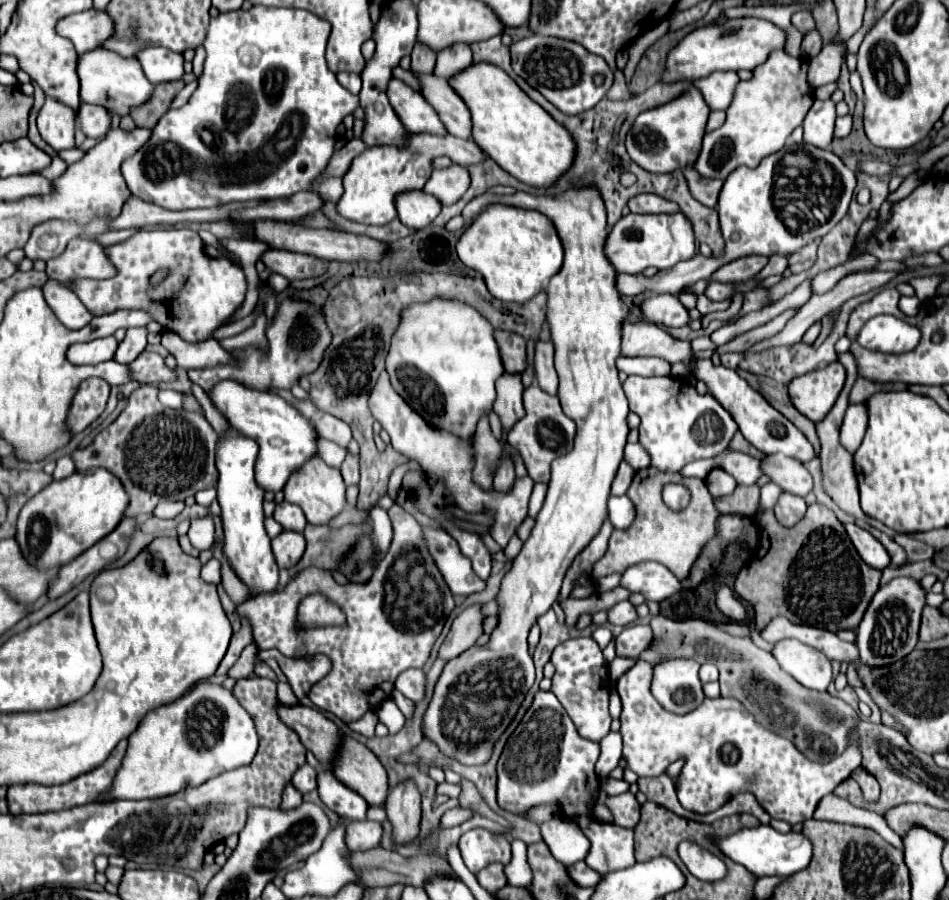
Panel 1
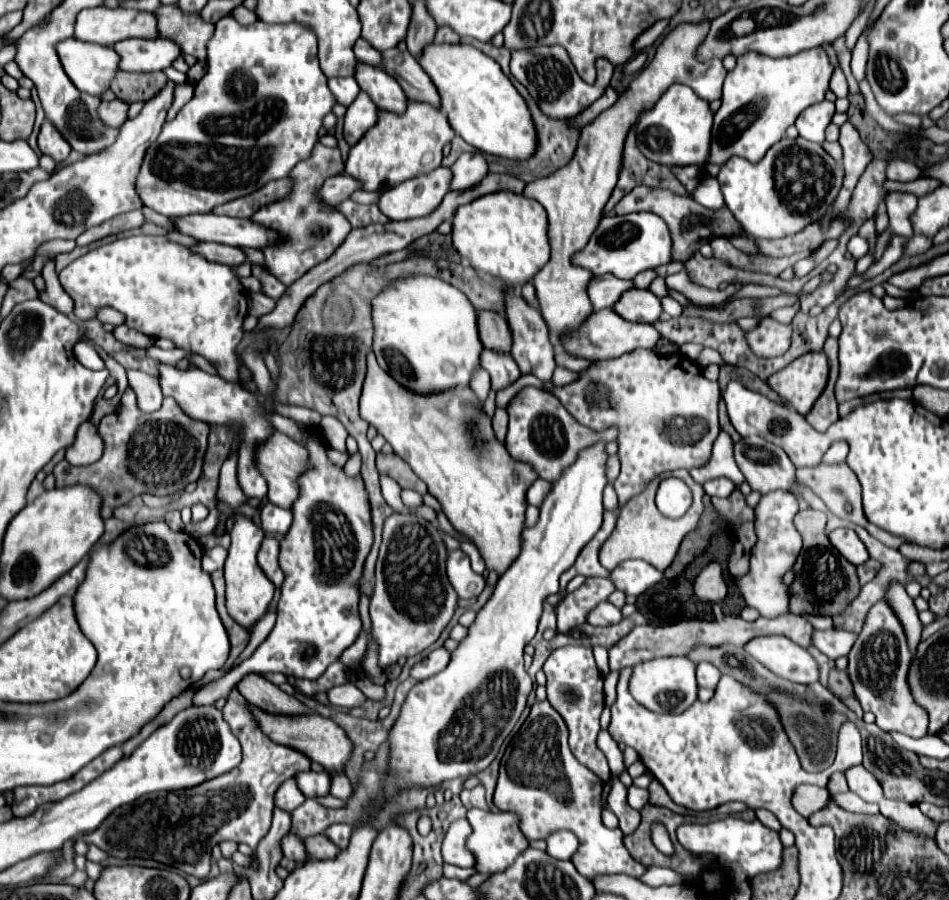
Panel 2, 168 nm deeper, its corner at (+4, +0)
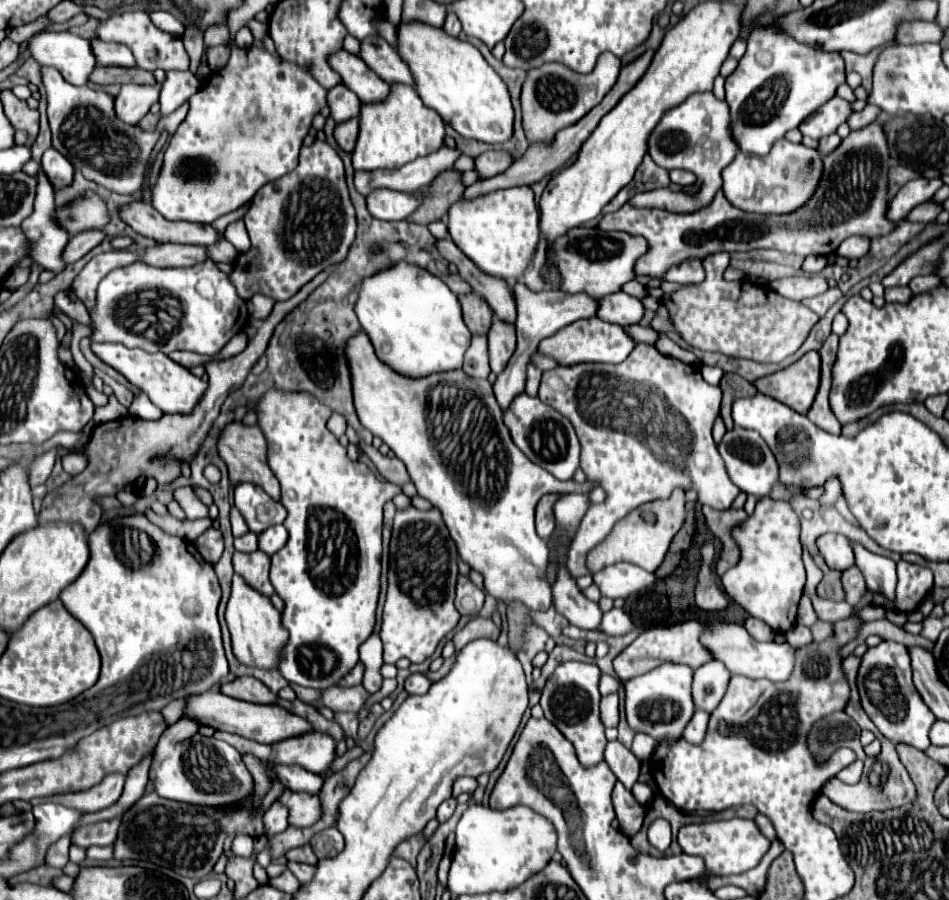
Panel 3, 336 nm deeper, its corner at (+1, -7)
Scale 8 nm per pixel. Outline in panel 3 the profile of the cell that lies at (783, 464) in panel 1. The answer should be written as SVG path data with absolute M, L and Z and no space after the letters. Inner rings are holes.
M735 426L733 430L727 430L727 434L723 436L723 442L719 444L719 454L725 460L725 466L727 466L727 472L731 474L731 480L745 494L753 494L757 498L763 498L763 496L769 496L777 484L781 484L779 464L777 464L773 452L769 450L767 442L753 430L745 430L739 426Z

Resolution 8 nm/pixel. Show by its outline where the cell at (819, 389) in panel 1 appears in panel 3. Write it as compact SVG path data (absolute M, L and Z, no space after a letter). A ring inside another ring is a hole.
M811 352L805 354L799 362L791 364L787 370L761 378L759 382L755 382L755 388L771 398L777 398L799 414L807 414L819 390L819 378L821 358L817 352Z

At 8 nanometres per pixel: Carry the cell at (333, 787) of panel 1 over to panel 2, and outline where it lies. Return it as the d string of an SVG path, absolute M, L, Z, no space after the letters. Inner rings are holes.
M300 771L300 775L294 775L296 785L300 787L300 791L304 793L304 797L322 797L328 795L330 789L330 775L326 771Z

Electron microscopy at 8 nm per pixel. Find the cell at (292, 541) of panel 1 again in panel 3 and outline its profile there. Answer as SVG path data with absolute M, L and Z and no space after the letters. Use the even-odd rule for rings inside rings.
M255 550L249 554L235 552L233 564L235 564L235 572L241 574L245 578L245 582L251 584L255 590L261 590L261 594L267 594L267 596L275 594L275 588L269 580L271 558L265 552L261 552L261 550Z

